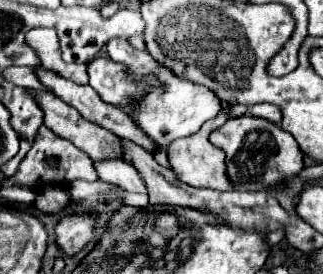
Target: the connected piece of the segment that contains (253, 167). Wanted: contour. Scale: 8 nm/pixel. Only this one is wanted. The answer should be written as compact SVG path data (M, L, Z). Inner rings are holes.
M231 118L221 128L211 132L209 140L213 146L219 146L227 154L227 174L241 192L267 190L269 186L275 186L291 176L297 176L303 168L303 154L295 138L265 118Z

